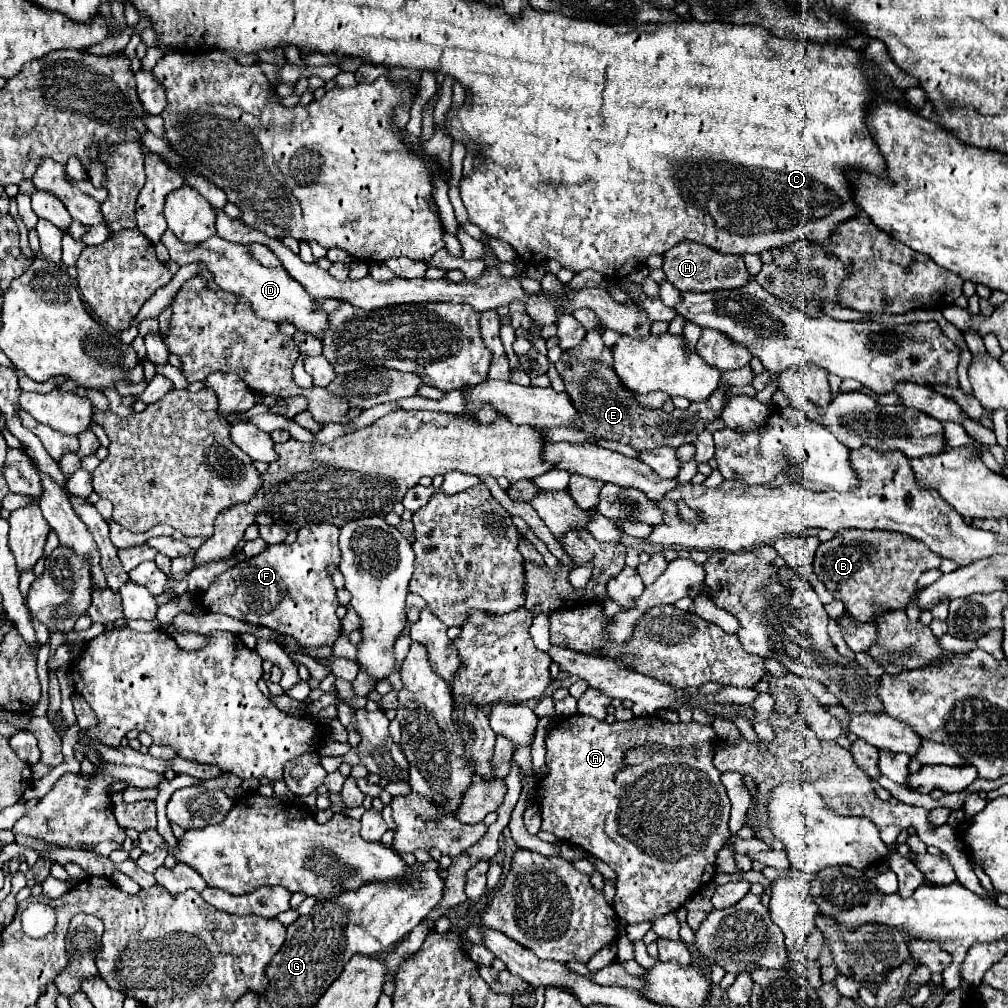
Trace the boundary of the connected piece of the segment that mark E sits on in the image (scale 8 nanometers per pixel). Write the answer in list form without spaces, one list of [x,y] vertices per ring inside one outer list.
[[[568,351],[560,357],[556,363],[558,373],[564,379],[566,393],[570,395],[574,407],[578,409],[582,417],[582,431],[598,435],[606,441],[618,441],[618,443],[628,443],[638,451],[648,451],[656,447],[680,447],[684,443],[694,443],[698,433],[704,431],[708,423],[712,423],[720,413],[724,411],[724,405],[728,403],[728,391],[732,385],[720,383],[720,387],[700,403],[690,403],[688,409],[674,409],[666,413],[664,409],[648,409],[638,405],[628,393],[624,391],[624,385],[618,381],[616,373],[610,371],[608,365],[604,363],[578,363],[576,359],[570,357]]]

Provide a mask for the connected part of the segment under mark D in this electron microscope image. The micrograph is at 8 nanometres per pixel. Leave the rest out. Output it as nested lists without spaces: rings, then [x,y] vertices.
[[[170,231],[164,233],[162,237],[164,247],[170,251],[170,259],[176,261],[178,265],[186,265],[192,261],[204,261],[206,267],[214,269],[216,285],[228,293],[240,295],[252,303],[252,311],[266,321],[272,323],[292,323],[298,331],[308,333],[316,339],[322,339],[324,333],[328,331],[328,313],[304,293],[302,285],[296,285],[296,279],[288,277],[288,273],[282,267],[264,267],[256,259],[250,257],[248,247],[238,245],[238,243],[228,243],[214,235],[212,239],[200,243],[200,245],[184,245],[180,239],[172,237]]]

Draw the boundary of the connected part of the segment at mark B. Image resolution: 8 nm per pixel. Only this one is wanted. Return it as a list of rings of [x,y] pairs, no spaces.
[[[846,529],[844,533],[836,533],[830,541],[820,543],[814,557],[814,573],[836,599],[844,601],[846,611],[864,623],[868,621],[868,609],[874,611],[874,607],[886,607],[886,609],[904,607],[910,595],[918,589],[918,577],[924,571],[938,567],[940,561],[942,557],[938,553],[932,553],[922,541],[912,541],[910,537],[904,537],[902,533],[890,533],[880,529],[868,529],[868,531]]]

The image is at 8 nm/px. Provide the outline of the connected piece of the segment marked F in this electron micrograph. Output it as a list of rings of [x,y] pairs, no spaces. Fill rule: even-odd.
[[[312,523],[298,531],[294,543],[266,545],[262,553],[218,575],[202,595],[202,607],[290,635],[302,647],[332,645],[342,633],[342,623],[336,617],[336,587],[328,571],[330,565],[336,569],[340,565],[338,533],[336,525]]]

